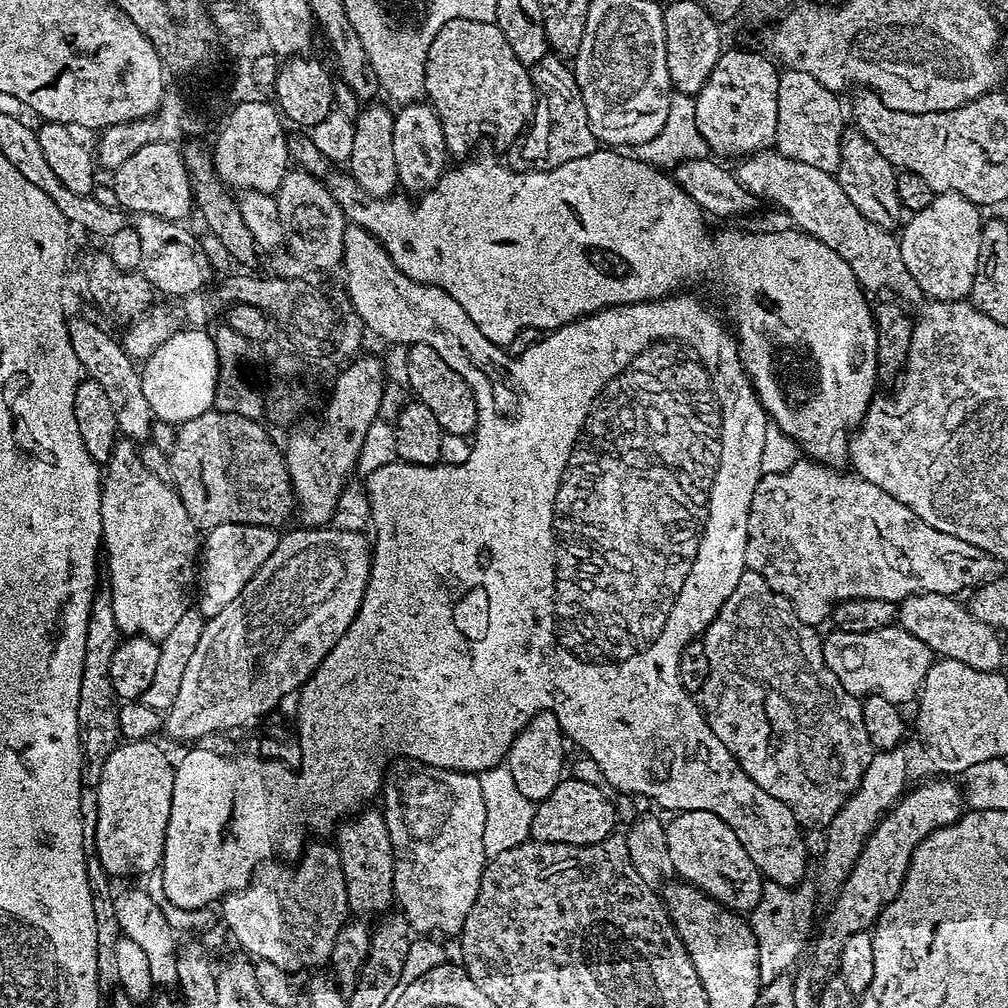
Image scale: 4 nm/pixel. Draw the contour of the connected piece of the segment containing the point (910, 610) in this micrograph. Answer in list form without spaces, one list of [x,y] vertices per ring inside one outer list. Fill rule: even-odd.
[[[918,593],[898,604],[898,624],[918,642],[926,642],[937,657],[964,662],[974,670],[995,672],[1004,660],[1000,645],[1001,633],[986,622],[974,618],[971,607],[959,604],[959,599],[936,593]]]

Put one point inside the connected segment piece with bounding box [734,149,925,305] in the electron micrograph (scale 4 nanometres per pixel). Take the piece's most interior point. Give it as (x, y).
(813, 198)

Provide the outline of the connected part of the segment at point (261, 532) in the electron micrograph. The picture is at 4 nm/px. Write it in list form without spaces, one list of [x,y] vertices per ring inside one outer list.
[[[228,528],[207,535],[202,552],[202,592],[204,588],[204,594],[201,600],[200,597],[198,600],[199,604],[201,602],[204,617],[222,617],[264,568],[270,570],[269,572],[275,571],[277,567],[297,555],[295,540],[292,535],[286,533],[278,533],[268,528],[251,530]]]

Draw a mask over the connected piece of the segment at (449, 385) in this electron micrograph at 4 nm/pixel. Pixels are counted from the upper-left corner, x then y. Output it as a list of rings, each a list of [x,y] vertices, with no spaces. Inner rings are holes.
[[[413,344],[408,348],[408,381],[407,387],[411,395],[421,404],[425,404],[438,418],[438,426],[449,436],[471,437],[479,425],[479,412],[476,396],[472,388],[462,378],[462,374],[450,370],[449,364],[438,354],[438,350],[430,350],[430,346]]]

